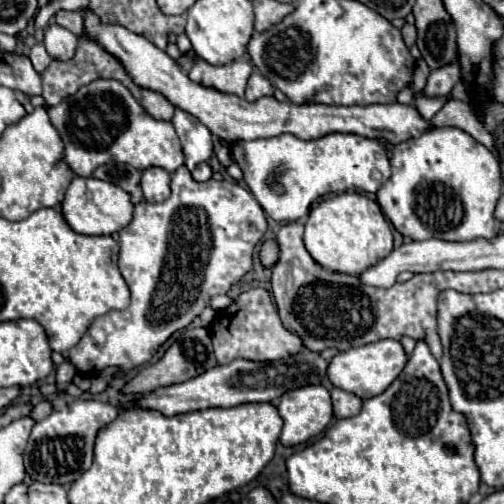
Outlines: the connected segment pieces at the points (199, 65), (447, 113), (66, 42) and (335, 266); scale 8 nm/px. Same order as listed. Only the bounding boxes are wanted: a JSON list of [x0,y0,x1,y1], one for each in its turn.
[[188,58,252,96],[432,100,500,158],[44,24,78,60],[304,192,392,276]]

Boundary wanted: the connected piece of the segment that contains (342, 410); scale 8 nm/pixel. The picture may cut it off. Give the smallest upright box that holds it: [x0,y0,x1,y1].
[330,388,362,418]

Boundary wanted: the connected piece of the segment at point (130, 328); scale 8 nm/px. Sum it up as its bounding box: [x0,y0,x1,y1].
[68,108,268,376]

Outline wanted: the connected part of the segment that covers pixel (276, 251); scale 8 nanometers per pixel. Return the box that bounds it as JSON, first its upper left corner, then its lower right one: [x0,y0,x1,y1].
[260,238,280,270]

